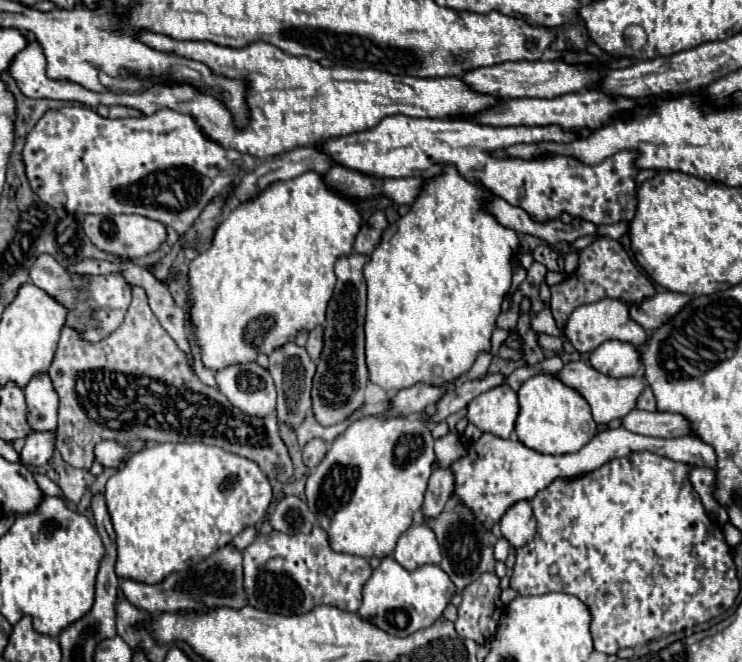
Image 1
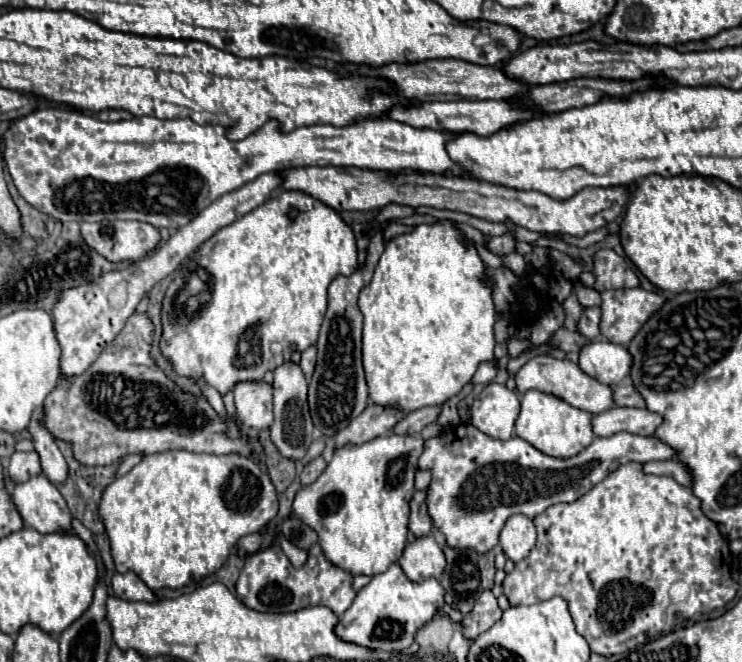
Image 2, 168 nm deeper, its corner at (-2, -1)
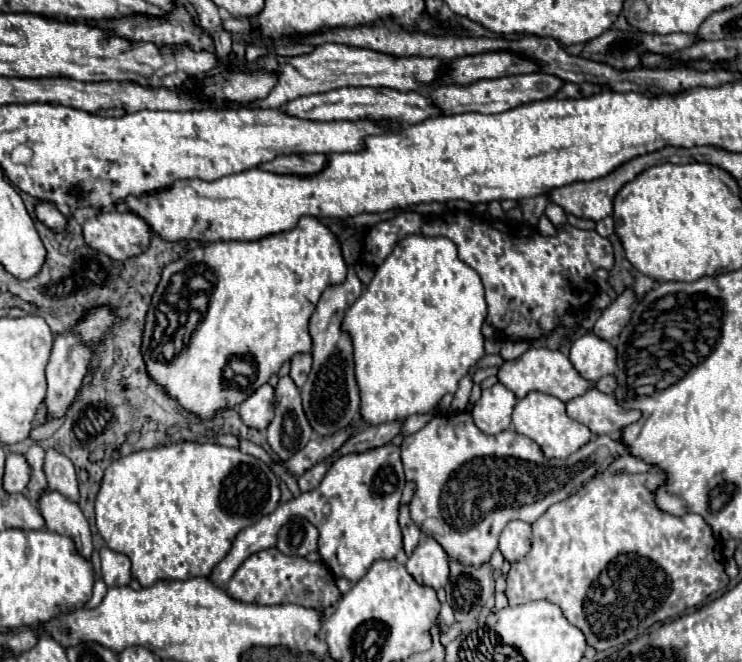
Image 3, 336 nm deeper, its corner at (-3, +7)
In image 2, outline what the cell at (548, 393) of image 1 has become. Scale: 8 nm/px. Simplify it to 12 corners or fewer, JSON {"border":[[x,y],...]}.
{"border":[[552,394],[522,396],[516,436],[570,458],[592,442],[592,414]]}

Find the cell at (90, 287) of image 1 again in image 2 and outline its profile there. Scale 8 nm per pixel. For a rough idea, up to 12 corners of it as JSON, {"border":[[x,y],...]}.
{"border":[[276,172],[214,200],[150,258],[62,292],[60,374],[82,374],[156,282],[264,204]]}

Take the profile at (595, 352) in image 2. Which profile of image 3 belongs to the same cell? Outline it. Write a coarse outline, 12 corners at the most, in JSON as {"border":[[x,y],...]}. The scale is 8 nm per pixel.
{"border":[[587,332],[569,352],[577,372],[597,382],[617,370],[611,342]]}

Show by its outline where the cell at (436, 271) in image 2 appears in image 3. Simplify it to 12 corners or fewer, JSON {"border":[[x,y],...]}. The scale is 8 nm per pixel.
{"border":[[411,234],[343,318],[363,420],[429,412],[485,356],[453,240]]}

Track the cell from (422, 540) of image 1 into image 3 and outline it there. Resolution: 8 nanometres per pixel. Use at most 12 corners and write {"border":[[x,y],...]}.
{"border":[[423,536],[405,564],[435,590],[449,580],[443,546]]}

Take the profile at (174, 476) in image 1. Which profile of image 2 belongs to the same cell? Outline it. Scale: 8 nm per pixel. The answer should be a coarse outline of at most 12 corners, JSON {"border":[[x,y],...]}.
{"border":[[170,450],[102,490],[116,572],[214,574],[278,514],[248,456]]}

